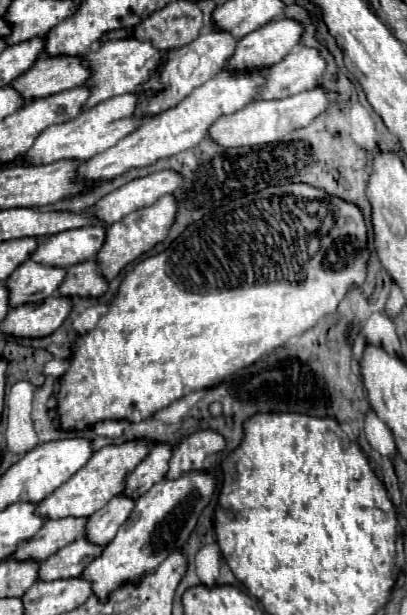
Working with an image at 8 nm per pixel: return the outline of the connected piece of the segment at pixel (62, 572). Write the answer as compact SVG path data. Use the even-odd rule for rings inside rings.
M81 538L77 542L71 542L69 546L61 548L53 556L41 562L41 580L53 580L53 578L75 578L81 574L89 562L99 558L103 554L105 546L93 544L87 538Z

